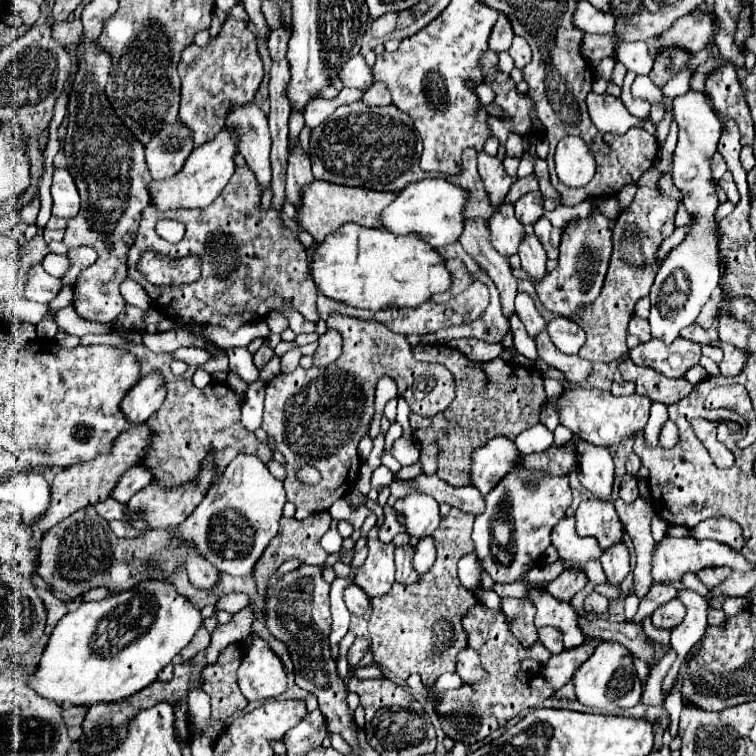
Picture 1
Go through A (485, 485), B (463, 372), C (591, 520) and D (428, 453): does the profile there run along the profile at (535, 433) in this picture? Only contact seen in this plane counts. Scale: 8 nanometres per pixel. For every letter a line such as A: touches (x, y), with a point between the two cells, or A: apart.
A: touches (517, 447)
B: touches (524, 430)
C: apart
D: apart

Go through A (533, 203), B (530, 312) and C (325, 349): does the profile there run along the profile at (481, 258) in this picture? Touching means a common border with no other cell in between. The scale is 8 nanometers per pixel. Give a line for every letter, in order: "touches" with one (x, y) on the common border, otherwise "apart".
A: apart
B: touches (513, 303)
C: apart

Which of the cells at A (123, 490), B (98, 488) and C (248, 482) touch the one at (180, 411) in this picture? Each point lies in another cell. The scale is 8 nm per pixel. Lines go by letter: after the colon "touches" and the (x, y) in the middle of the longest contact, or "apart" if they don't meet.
A: touches (147, 470)
B: touches (148, 444)
C: touches (235, 457)

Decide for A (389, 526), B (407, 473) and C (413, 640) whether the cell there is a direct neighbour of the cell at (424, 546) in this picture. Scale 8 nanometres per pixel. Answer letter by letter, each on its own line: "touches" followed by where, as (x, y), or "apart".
A: apart
B: apart
C: touches (435, 555)

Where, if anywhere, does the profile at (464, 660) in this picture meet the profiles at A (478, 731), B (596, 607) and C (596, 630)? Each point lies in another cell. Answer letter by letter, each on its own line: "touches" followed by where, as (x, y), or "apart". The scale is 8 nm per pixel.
A: touches (480, 665)
B: apart
C: apart

